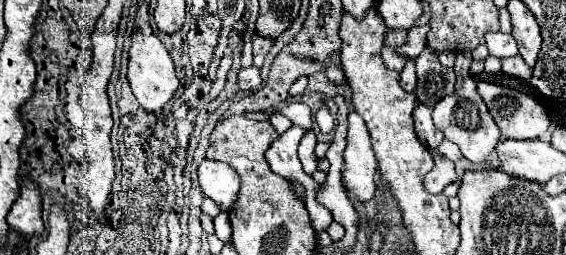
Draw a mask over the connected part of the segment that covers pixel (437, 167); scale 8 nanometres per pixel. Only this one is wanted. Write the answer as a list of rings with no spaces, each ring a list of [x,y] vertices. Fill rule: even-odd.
[[[433,153],[433,161],[435,161],[433,169],[425,177],[425,189],[429,193],[441,193],[449,183],[457,181],[455,163],[439,153]]]

